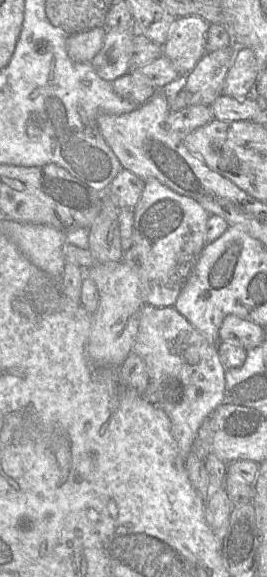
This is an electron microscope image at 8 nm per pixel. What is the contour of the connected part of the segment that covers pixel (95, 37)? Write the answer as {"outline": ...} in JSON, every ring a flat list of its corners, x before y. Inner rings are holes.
{"outline":[[105,27,70,34,66,41,69,58,79,63,90,63,103,46]]}

